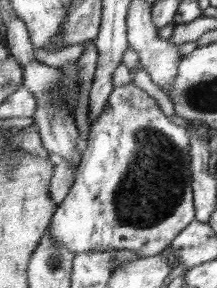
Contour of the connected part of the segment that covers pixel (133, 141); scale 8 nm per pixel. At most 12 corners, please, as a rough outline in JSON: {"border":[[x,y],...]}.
{"border":[[130,81],[48,228],[161,254],[196,218],[190,132]]}

